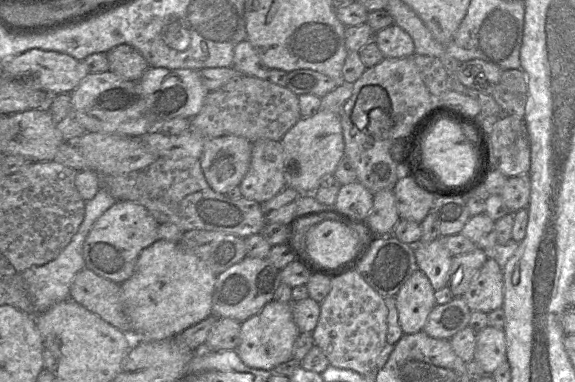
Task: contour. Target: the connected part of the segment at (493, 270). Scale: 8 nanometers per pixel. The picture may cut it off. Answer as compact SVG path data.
M488 258L462 298L471 311L489 314L504 303L503 268L494 258Z

